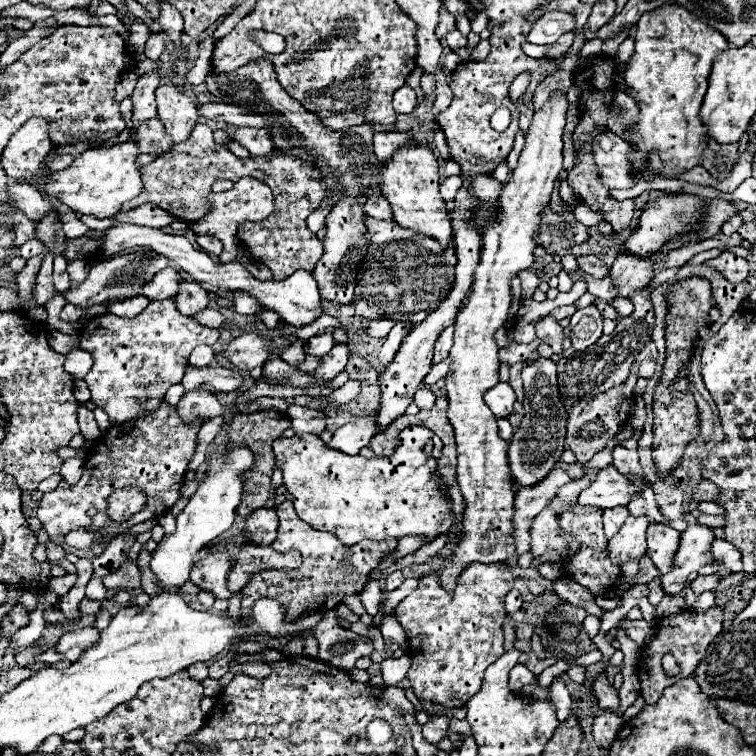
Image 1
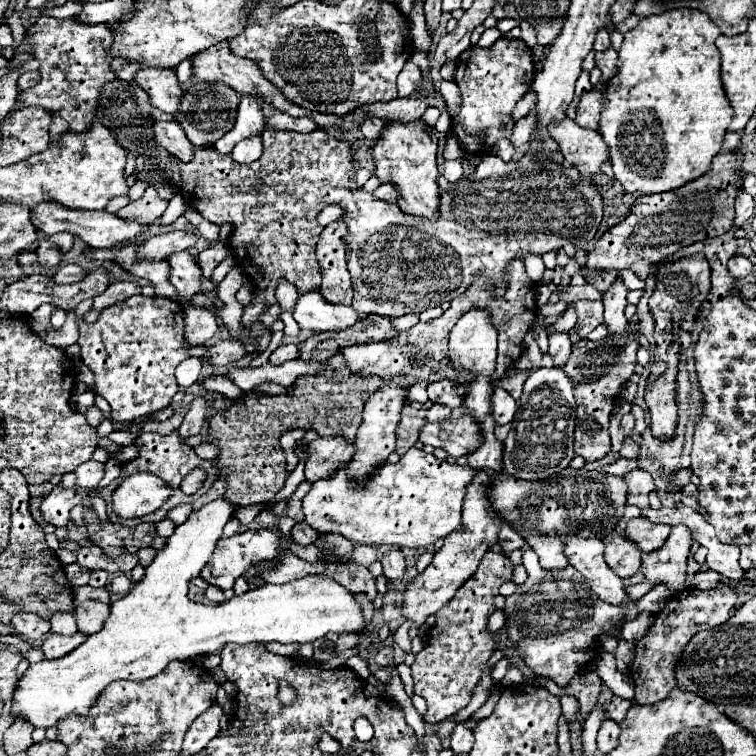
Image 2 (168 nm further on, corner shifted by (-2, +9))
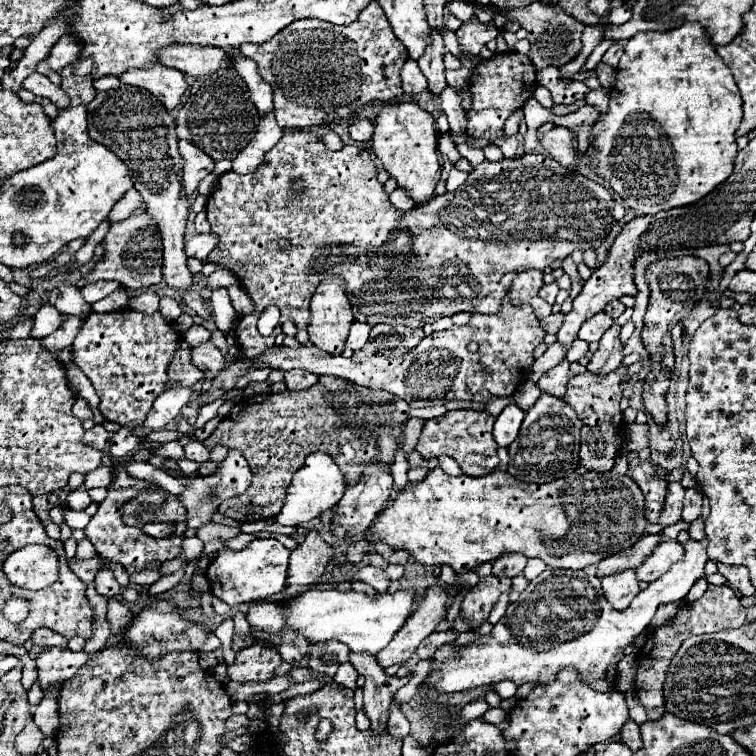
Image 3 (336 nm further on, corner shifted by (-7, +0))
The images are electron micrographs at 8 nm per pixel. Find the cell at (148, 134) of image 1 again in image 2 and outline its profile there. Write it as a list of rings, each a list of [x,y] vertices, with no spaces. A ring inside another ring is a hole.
[[[154,122],[154,132],[158,144],[162,144],[162,148],[166,148],[178,160],[190,162],[194,158],[194,146],[178,122]]]

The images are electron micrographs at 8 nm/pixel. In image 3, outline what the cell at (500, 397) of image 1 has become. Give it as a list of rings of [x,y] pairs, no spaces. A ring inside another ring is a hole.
[[[507,405],[501,411],[501,415],[495,419],[495,429],[493,429],[495,441],[499,445],[503,445],[503,447],[509,447],[515,441],[517,433],[519,433],[519,427],[523,423],[523,417],[525,417],[525,413],[523,413],[521,407]]]

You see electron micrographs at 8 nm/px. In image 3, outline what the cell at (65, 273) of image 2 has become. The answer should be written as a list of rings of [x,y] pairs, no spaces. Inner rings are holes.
[[[95,281],[95,283],[87,283],[87,287],[79,289],[81,297],[91,305],[103,297],[107,297],[109,293],[113,293],[115,289],[119,289],[121,285],[117,281]]]

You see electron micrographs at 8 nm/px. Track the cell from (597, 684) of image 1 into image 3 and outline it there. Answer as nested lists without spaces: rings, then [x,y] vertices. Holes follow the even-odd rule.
[[[627,721],[623,725],[623,731],[621,731],[621,741],[627,743],[627,747],[631,747],[631,751],[637,751],[641,747],[641,737],[639,737],[639,725],[635,721]]]

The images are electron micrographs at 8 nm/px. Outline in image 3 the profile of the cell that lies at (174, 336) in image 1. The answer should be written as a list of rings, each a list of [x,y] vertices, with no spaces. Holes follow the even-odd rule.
[[[123,309],[113,313],[89,313],[81,331],[73,341],[73,351],[75,351],[73,361],[91,379],[101,399],[101,405],[99,405],[101,415],[113,423],[119,423],[121,427],[141,429],[157,395],[169,389],[167,367],[179,347],[179,341],[181,341],[181,333],[177,329],[177,323],[167,321],[159,311],[151,315],[145,315],[133,309]]]

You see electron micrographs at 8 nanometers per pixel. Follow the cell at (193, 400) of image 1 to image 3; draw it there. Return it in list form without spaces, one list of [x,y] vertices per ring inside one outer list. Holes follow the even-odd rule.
[[[191,441],[189,445],[185,445],[185,457],[193,459],[197,463],[203,463],[209,459],[209,451],[199,441]]]

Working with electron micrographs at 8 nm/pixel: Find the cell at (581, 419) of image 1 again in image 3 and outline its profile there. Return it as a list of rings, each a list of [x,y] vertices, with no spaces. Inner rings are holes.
[[[621,365],[617,371],[611,371],[609,375],[575,375],[569,379],[565,401],[577,411],[577,415],[583,421],[581,427],[581,451],[579,459],[581,465],[589,471],[609,471],[615,463],[615,455],[621,445],[621,427],[623,427],[623,413],[619,409],[619,401],[623,397],[621,379],[627,375],[627,367]]]

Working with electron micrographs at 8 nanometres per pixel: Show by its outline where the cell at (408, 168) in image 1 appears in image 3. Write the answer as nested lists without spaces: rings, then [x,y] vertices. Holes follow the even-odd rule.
[[[415,103],[387,105],[375,119],[371,149],[381,159],[385,171],[397,181],[397,187],[405,189],[417,205],[427,203],[427,199],[435,195],[435,187],[439,183],[441,163],[437,153],[437,135],[439,129],[433,115]]]

